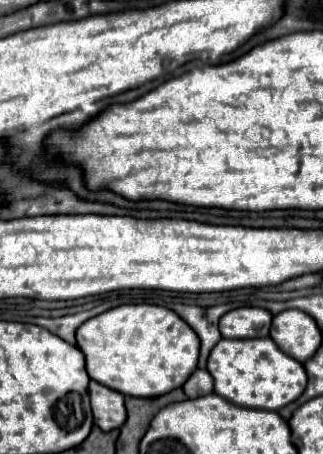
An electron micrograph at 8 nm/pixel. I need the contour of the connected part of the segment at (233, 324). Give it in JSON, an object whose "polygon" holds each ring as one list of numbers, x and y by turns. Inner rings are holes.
{"polygon":[[241,307,225,313,219,321,219,331,223,337,269,337,273,315,259,307]]}

